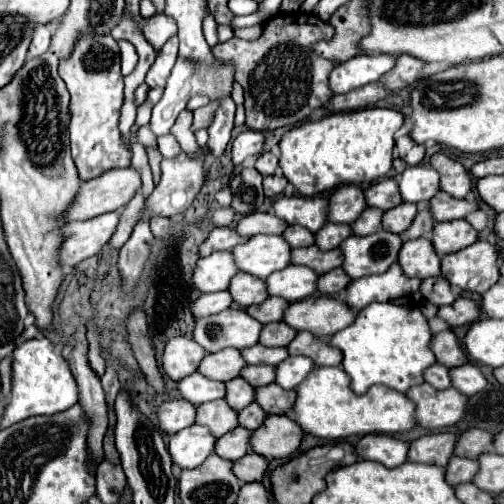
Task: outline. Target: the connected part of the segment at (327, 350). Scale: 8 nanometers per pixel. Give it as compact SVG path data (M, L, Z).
M298 332L298 336L288 344L288 352L292 356L308 356L318 366L340 366L342 352L338 348L330 348L328 340L320 340L312 332Z

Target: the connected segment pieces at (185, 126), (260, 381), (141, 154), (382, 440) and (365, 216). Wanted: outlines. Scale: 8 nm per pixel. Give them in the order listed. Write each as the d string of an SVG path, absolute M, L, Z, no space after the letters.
M182 110L178 120L176 120L176 124L172 126L172 134L180 142L182 152L186 152L186 154L200 154L200 146L192 144L192 134L194 132L190 130L190 124L192 124L192 112L190 110Z
M258 364L258 366L246 366L240 374L244 380L248 380L250 384L258 386L266 386L274 382L274 366L268 364Z
M132 126L132 166L140 172L140 178L142 178L142 190L144 190L144 196L148 196L154 188L154 180L152 180L152 172L150 172L150 164L148 164L148 156L146 156L146 150L136 142L136 130L138 126Z
M368 434L358 442L356 450L360 460L374 460L388 468L408 460L408 444L388 434Z
M366 208L362 212L362 216L352 224L354 234L356 236L368 236L368 234L374 234L374 232L382 230L382 216L384 216L384 210Z

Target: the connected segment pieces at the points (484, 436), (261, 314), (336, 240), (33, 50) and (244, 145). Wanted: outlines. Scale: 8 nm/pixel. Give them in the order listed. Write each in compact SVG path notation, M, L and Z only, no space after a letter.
M470 428L460 436L454 454L464 458L478 458L480 454L492 450L492 444L494 444L494 434L480 428Z
M272 296L270 300L266 300L266 302L258 304L258 306L246 308L246 312L248 312L252 318L256 318L260 324L268 324L268 322L278 322L278 320L282 320L286 308L288 308L288 300L282 300L282 298Z
M330 222L316 232L316 246L320 250L332 250L332 248L338 248L348 236L352 236L352 228L348 224Z
M38 24L38 28L34 28L34 36L32 36L32 44L30 44L30 56L40 56L42 52L48 50L50 46L50 30L44 24Z
M246 130L242 132L234 142L232 142L232 164L238 166L242 164L248 156L254 156L262 150L264 144L264 136L262 132L256 130Z

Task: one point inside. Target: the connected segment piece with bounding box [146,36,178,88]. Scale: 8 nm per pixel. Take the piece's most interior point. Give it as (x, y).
(157, 75)

